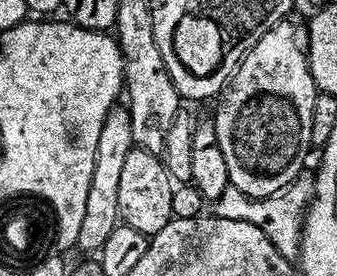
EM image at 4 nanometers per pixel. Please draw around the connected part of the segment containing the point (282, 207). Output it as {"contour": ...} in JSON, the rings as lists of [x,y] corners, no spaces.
{"contour":[[[304,169],[301,174],[285,189],[273,193],[264,199],[254,199],[241,189],[229,186],[222,196],[213,203],[213,213],[217,217],[225,217],[229,221],[249,221],[249,225],[257,225],[269,241],[281,253],[281,257],[294,260],[299,254],[299,236],[303,234],[303,216],[307,214],[307,206],[315,195],[315,171]]]}

